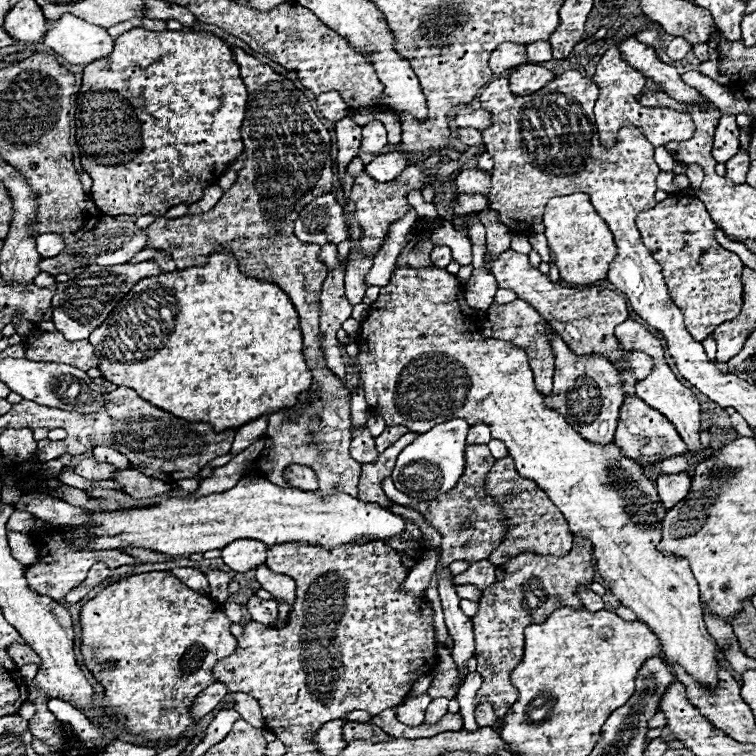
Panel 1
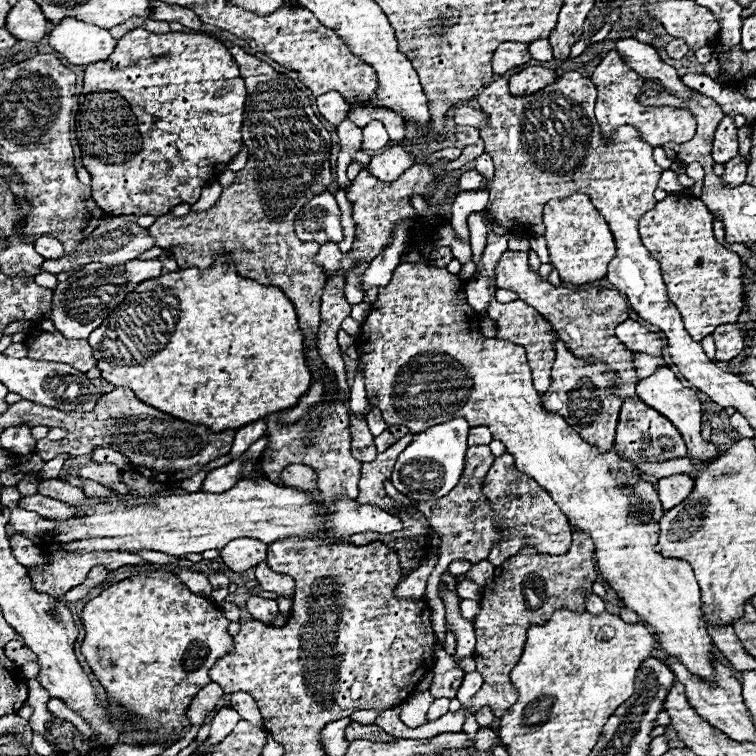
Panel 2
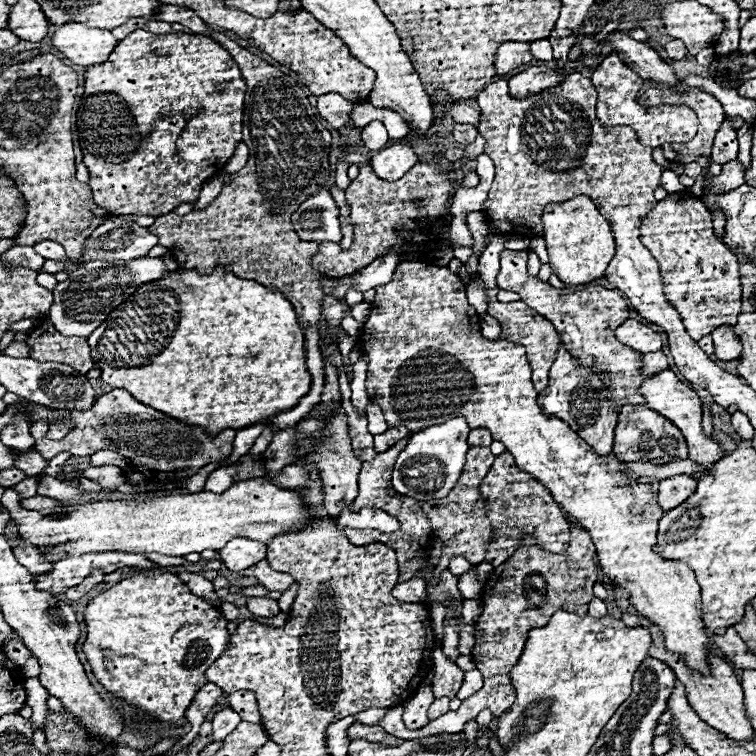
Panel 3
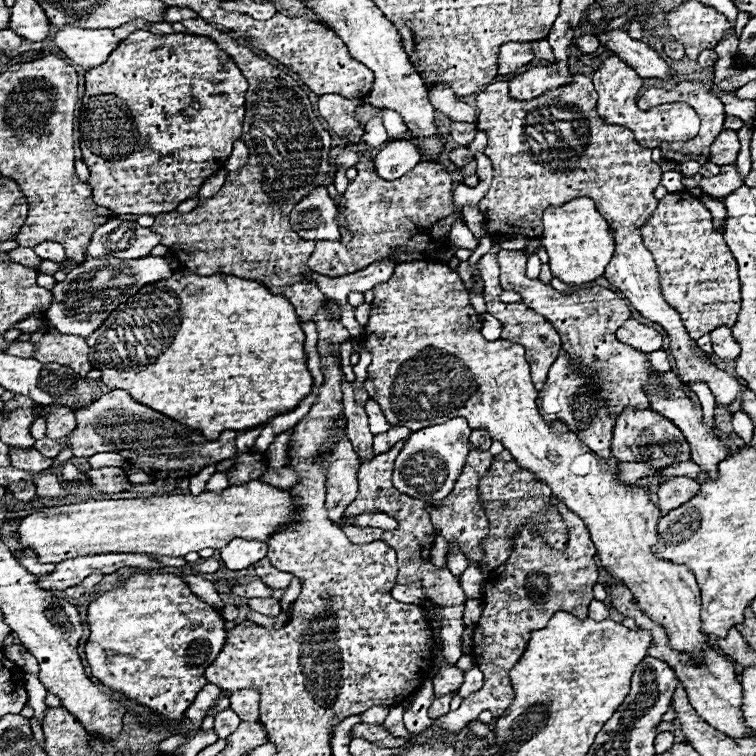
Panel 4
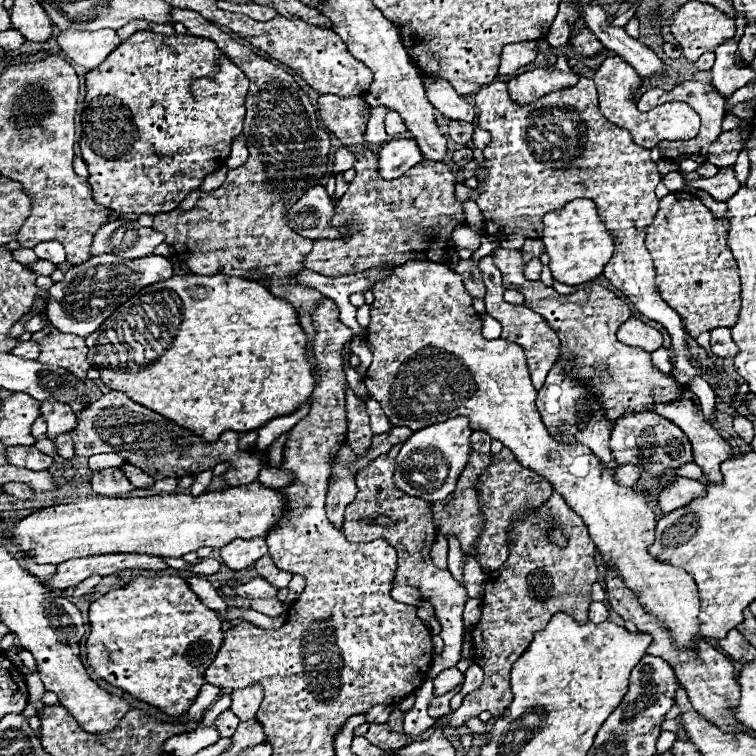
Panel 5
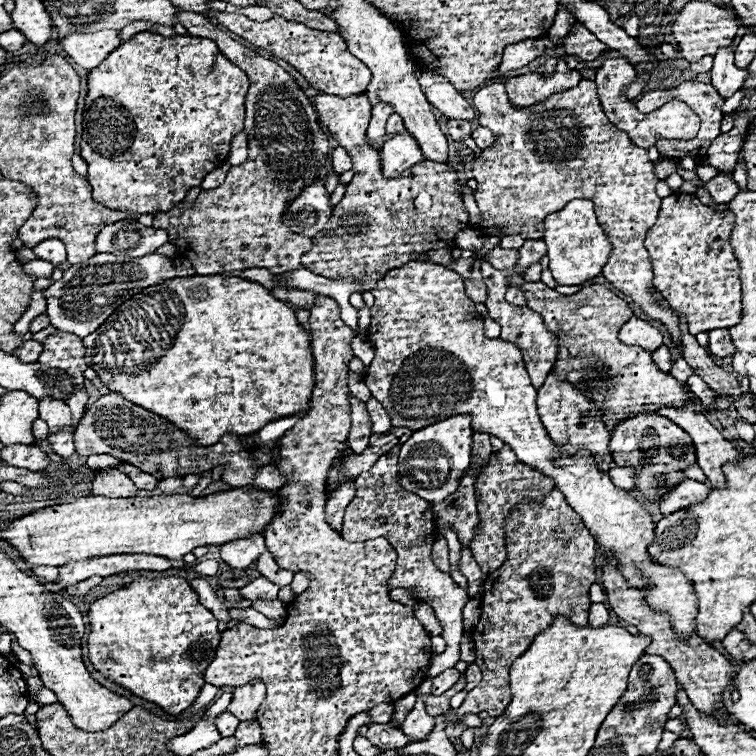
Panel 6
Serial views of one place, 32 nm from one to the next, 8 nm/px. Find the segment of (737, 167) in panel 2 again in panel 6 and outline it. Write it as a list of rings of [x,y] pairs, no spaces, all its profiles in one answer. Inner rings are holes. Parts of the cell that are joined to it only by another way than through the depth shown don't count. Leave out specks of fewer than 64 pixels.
[[[718,174],[710,182],[700,182],[700,186],[706,186],[710,190],[714,204],[730,204],[730,200],[734,200],[738,194],[738,184],[728,174]]]

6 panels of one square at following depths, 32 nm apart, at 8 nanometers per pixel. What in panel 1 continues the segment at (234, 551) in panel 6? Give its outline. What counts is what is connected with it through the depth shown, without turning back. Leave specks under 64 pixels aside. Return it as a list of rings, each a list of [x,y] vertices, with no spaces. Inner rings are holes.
[[[240,538],[222,548],[222,560],[234,572],[248,572],[266,562],[268,546],[260,540]]]

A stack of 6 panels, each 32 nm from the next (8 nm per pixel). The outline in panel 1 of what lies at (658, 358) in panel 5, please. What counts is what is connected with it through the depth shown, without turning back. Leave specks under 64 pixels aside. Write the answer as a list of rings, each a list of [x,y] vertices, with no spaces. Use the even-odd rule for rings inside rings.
[[[632,352],[628,356],[628,368],[630,368],[630,372],[636,374],[638,380],[644,380],[648,376],[648,372],[652,372],[652,366],[654,366],[654,362],[652,362],[652,358],[648,354]]]

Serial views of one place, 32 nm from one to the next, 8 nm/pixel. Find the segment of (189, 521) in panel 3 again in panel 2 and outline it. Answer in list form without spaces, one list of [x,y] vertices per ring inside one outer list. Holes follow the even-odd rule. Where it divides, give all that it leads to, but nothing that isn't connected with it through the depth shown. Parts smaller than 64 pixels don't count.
[[[266,478],[238,480],[230,490],[222,494],[192,492],[184,496],[160,496],[150,504],[122,504],[122,502],[102,502],[94,506],[76,506],[74,518],[66,522],[46,520],[34,514],[28,528],[22,532],[28,540],[38,546],[48,546],[58,542],[64,552],[104,552],[104,550],[124,550],[140,552],[154,550],[168,556],[188,556],[192,552],[220,550],[234,538],[254,538],[264,544],[272,544],[278,538],[288,536],[308,536],[322,528],[330,528],[338,538],[350,538],[358,532],[380,532],[392,534],[402,528],[398,516],[392,516],[376,506],[356,506],[356,500],[340,498],[334,502],[336,512],[326,512],[324,504],[314,502],[310,494],[296,488],[276,486]]]

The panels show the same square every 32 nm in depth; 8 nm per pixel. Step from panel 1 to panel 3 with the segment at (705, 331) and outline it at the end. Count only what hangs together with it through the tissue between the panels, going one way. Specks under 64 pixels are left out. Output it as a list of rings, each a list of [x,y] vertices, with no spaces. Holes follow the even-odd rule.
[[[690,192],[668,194],[642,220],[640,232],[642,244],[652,252],[660,266],[664,296],[680,312],[692,340],[700,340],[722,324],[736,324],[742,302],[738,260],[714,234],[710,210],[700,198]]]

